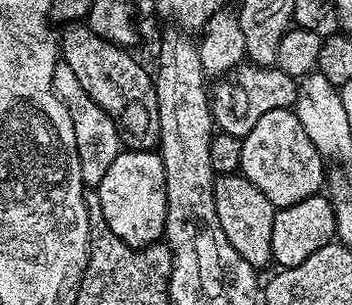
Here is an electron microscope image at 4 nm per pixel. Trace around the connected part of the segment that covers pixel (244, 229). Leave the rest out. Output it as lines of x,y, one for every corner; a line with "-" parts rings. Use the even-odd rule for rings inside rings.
241,174
232,176
215,175
214,194
216,215
220,218
220,227
228,242
232,244
244,261
250,263
257,270
262,270
272,260
272,222
276,211
272,202
248,182
248,178

